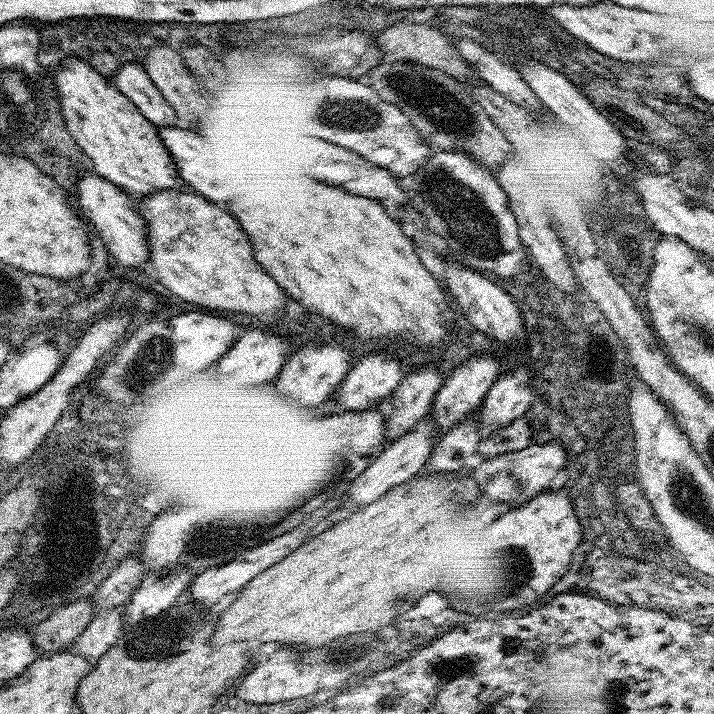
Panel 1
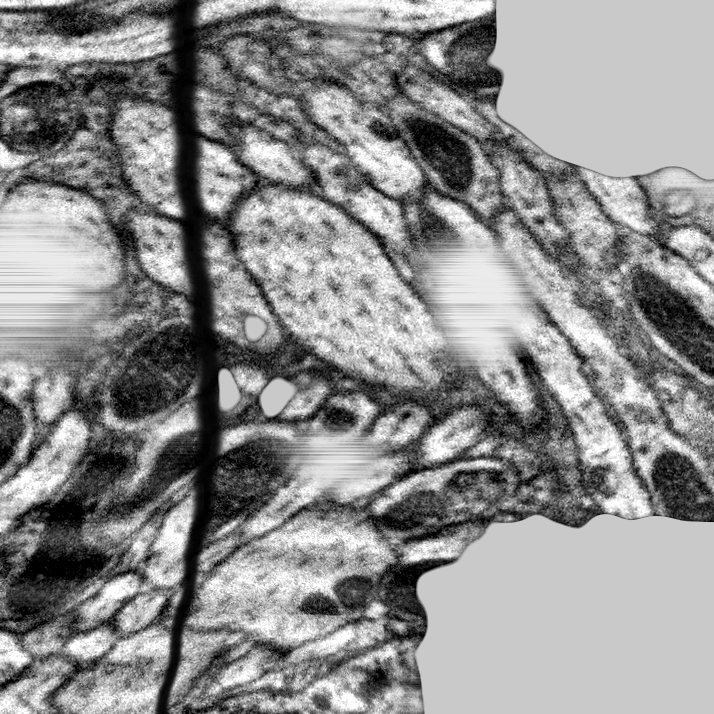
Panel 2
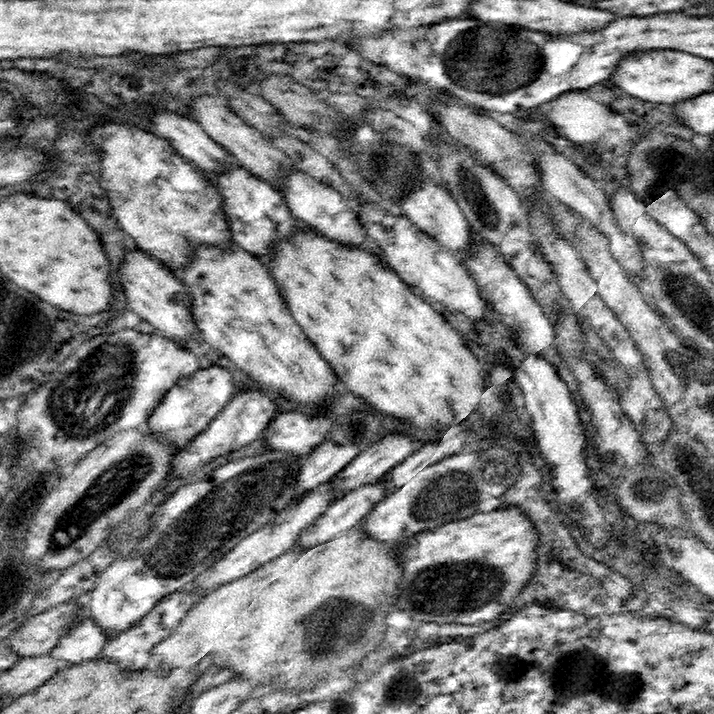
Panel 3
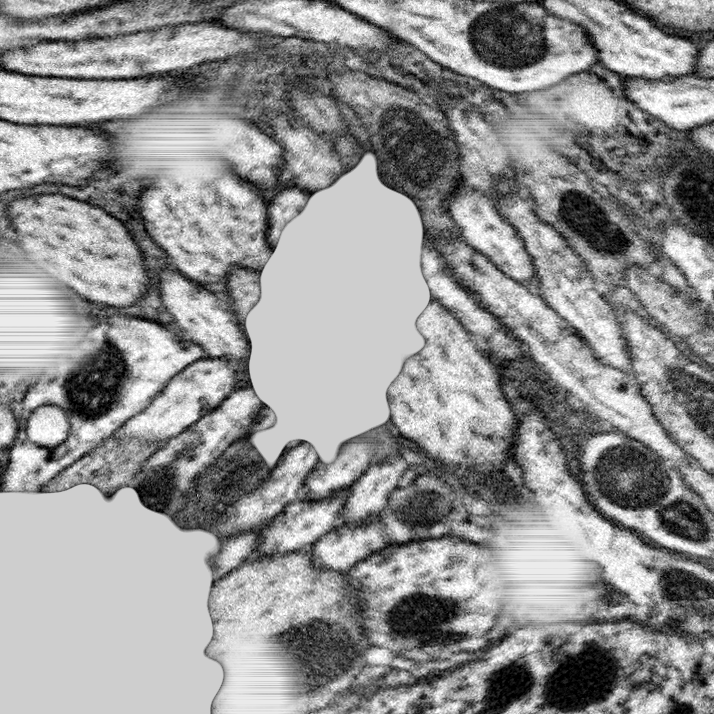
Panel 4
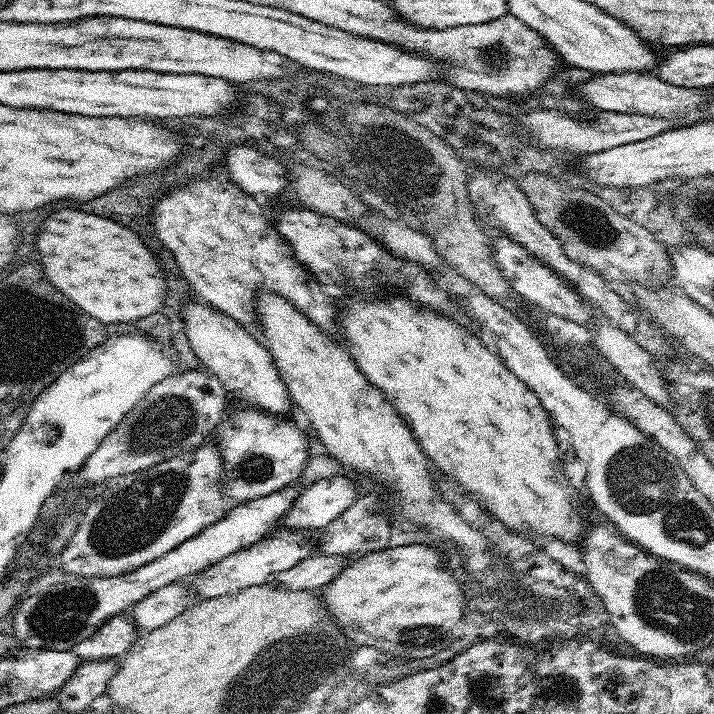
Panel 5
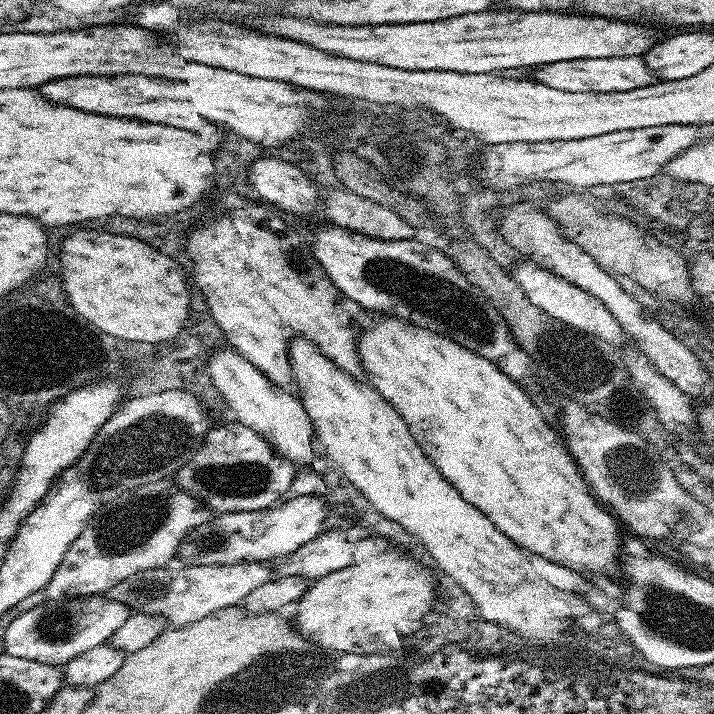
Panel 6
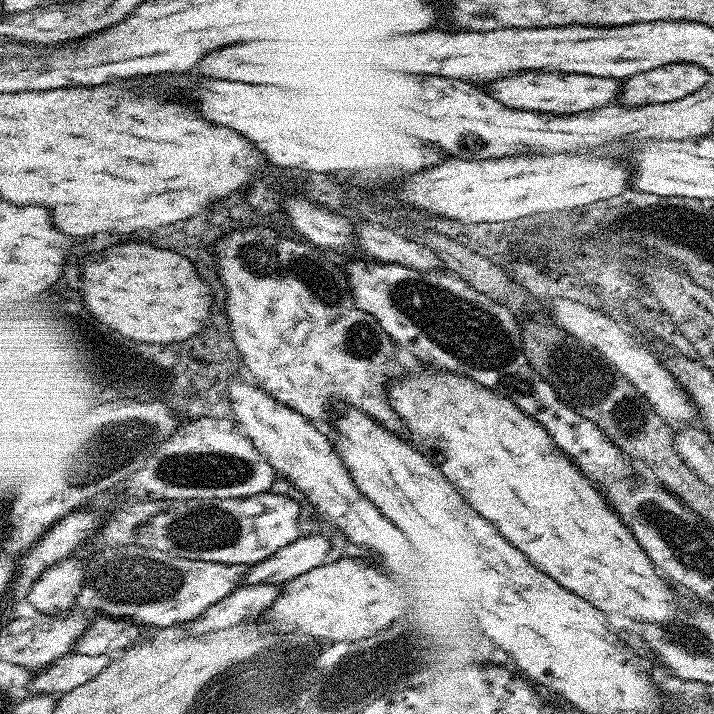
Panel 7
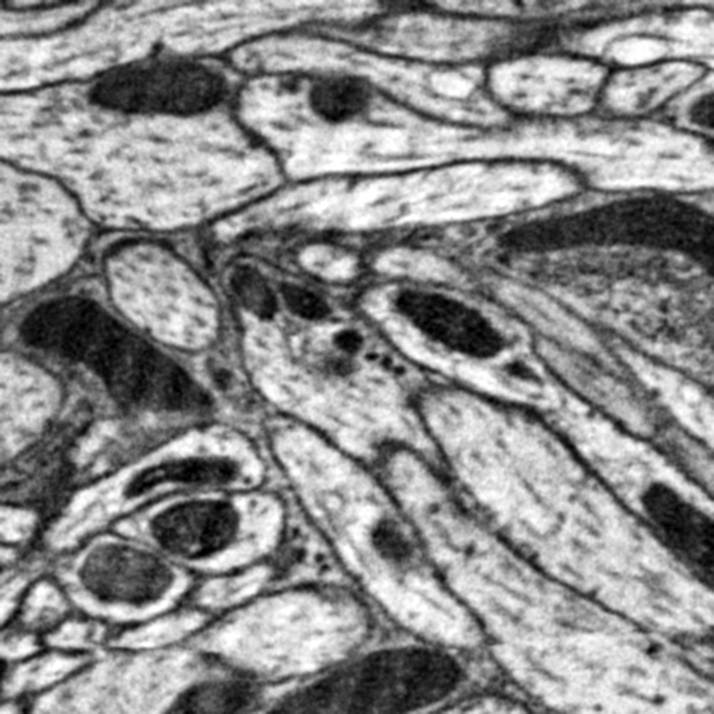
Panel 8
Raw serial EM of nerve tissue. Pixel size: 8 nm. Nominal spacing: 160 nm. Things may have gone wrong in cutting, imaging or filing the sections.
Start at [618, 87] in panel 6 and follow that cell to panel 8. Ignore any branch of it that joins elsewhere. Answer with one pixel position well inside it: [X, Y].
[542, 85]

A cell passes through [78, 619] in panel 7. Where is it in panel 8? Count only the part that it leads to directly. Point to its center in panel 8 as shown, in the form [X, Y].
[9, 645]

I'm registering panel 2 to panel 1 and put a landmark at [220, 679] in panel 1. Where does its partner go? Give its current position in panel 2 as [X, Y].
[225, 649]

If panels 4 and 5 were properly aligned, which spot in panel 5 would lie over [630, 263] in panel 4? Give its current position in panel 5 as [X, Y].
[614, 254]

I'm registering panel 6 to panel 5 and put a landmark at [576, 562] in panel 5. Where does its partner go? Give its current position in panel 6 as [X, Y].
[571, 556]

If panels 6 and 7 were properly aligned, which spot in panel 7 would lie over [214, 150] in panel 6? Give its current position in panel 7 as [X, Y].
[216, 162]

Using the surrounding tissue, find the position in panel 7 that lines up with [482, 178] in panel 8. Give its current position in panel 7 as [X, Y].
[475, 185]

